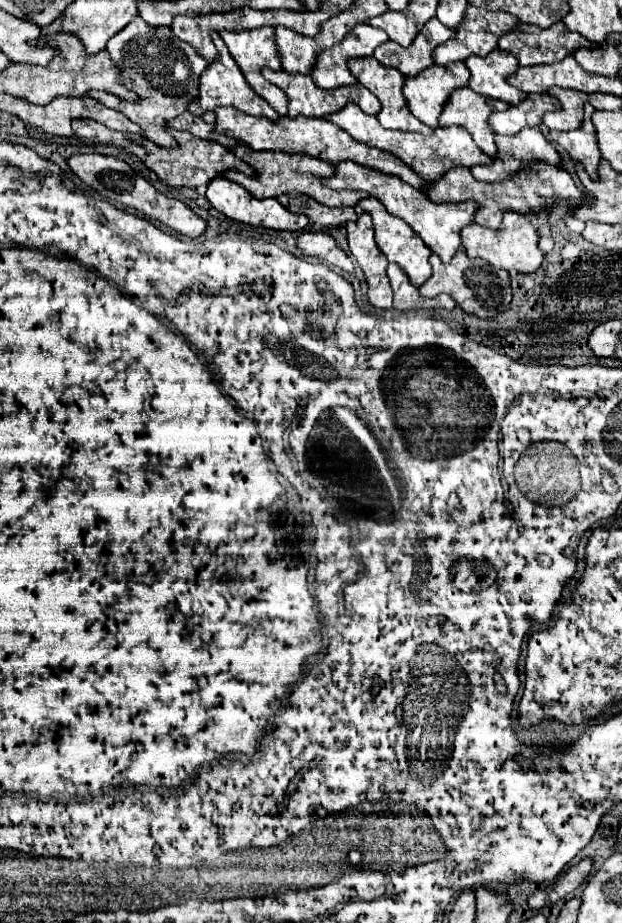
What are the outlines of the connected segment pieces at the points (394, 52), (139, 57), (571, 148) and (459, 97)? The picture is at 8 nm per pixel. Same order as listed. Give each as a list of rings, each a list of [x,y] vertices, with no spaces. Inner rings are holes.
[[[431,18],[431,22],[427,22],[423,30],[419,30],[419,34],[415,36],[415,42],[411,42],[409,48],[403,48],[387,40],[383,46],[377,46],[373,56],[381,64],[397,68],[403,76],[415,76],[433,64],[433,58],[431,58],[433,50],[453,36],[455,36],[455,30],[443,26],[437,18]]]
[[[135,16],[119,34],[115,34],[113,38],[109,38],[107,42],[107,48],[105,48],[109,54],[111,54],[111,60],[115,62],[115,66],[119,66],[119,72],[121,72],[121,82],[139,94],[139,102],[131,104],[131,114],[129,118],[141,126],[143,130],[143,138],[155,142],[157,146],[165,146],[165,148],[171,148],[173,144],[173,136],[165,130],[165,124],[167,120],[173,120],[175,116],[183,114],[189,106],[189,102],[193,102],[197,98],[197,90],[199,90],[199,76],[201,72],[207,68],[207,62],[205,58],[193,48],[189,46],[187,42],[175,38],[171,34],[171,28],[167,26],[149,26],[143,18]]]
[[[591,104],[585,106],[585,120],[583,126],[579,130],[573,132],[551,132],[551,138],[555,138],[555,142],[573,158],[579,160],[585,168],[585,172],[589,174],[591,180],[597,180],[597,166],[601,160],[601,152],[597,146],[597,138],[595,138],[595,128],[591,122],[591,114],[595,112],[595,108]]]
[[[459,88],[451,92],[443,114],[439,116],[439,126],[461,126],[465,128],[475,144],[487,154],[495,156],[493,130],[487,124],[487,118],[495,110],[505,110],[507,104],[499,100],[491,100],[487,96],[475,94],[471,88]]]

